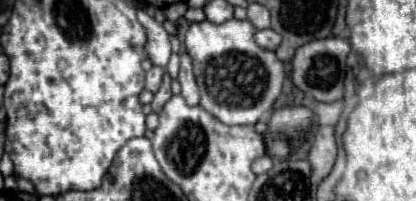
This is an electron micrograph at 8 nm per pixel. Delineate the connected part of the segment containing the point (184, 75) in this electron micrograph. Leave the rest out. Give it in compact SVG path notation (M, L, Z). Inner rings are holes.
M187 53L181 55L181 71L179 71L179 83L181 83L181 95L187 101L187 105L199 105L199 89L193 77L191 59Z

